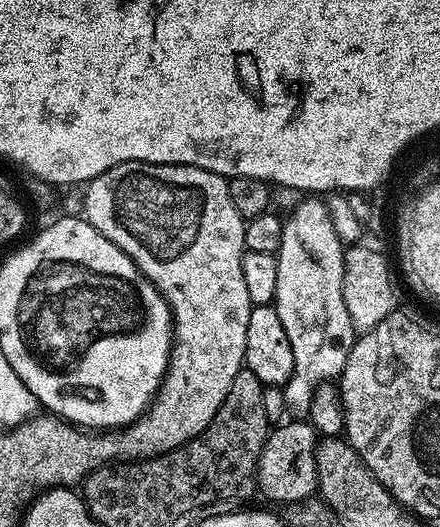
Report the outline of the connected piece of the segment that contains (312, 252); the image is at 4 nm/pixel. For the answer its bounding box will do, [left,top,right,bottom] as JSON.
[274,197,358,417]

